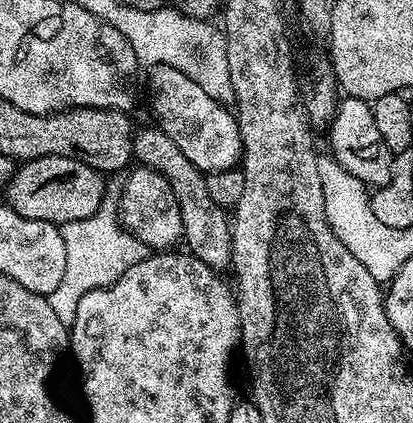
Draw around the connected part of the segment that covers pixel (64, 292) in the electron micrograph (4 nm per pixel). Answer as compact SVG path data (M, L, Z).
M102 199L96 212L87 218L60 225L63 234L65 263L61 270L61 280L48 293L48 299L56 317L71 322L79 306L79 298L91 290L111 286L135 262L145 259L147 249L130 234L119 219L119 204L116 199Z

